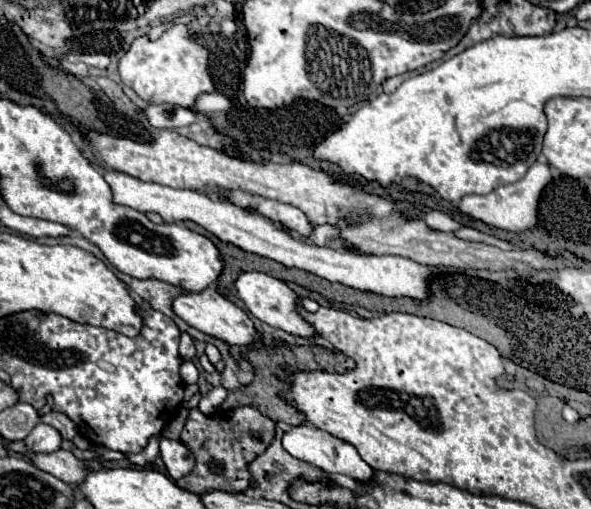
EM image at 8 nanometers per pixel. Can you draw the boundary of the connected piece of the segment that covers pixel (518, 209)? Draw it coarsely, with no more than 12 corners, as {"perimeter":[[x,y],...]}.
{"perimeter":[[544,159],[488,195],[466,195],[458,209],[486,225],[526,231],[552,169]]}

